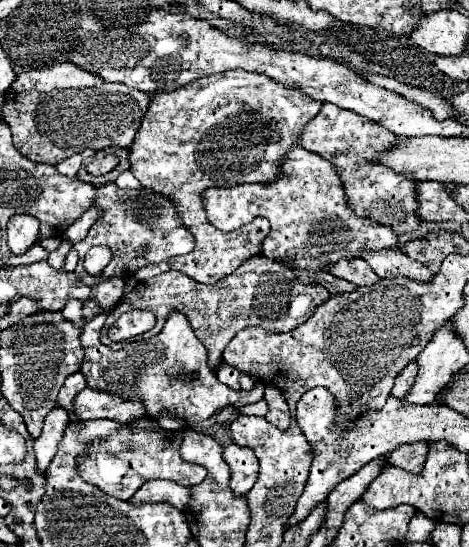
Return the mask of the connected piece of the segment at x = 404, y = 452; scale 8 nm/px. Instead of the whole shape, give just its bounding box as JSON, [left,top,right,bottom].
[387,442,429,474]

